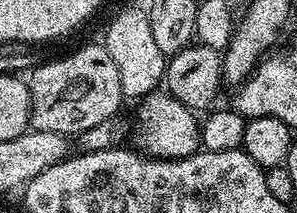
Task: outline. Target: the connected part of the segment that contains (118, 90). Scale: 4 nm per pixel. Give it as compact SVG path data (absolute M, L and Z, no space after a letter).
M103 45L96 47L80 47L73 55L64 55L61 59L56 59L53 63L41 62L39 66L31 72L32 79L27 80L28 91L32 94L32 121L30 124L31 130L34 131L49 131L50 133L58 133L59 135L67 135L69 137L79 137L86 129L94 129L94 125L98 125L102 121L113 118L117 114L116 111L120 107L120 102L125 102L126 96L122 89L122 81L118 81L118 65L114 65L114 57L110 57L110 53Z

